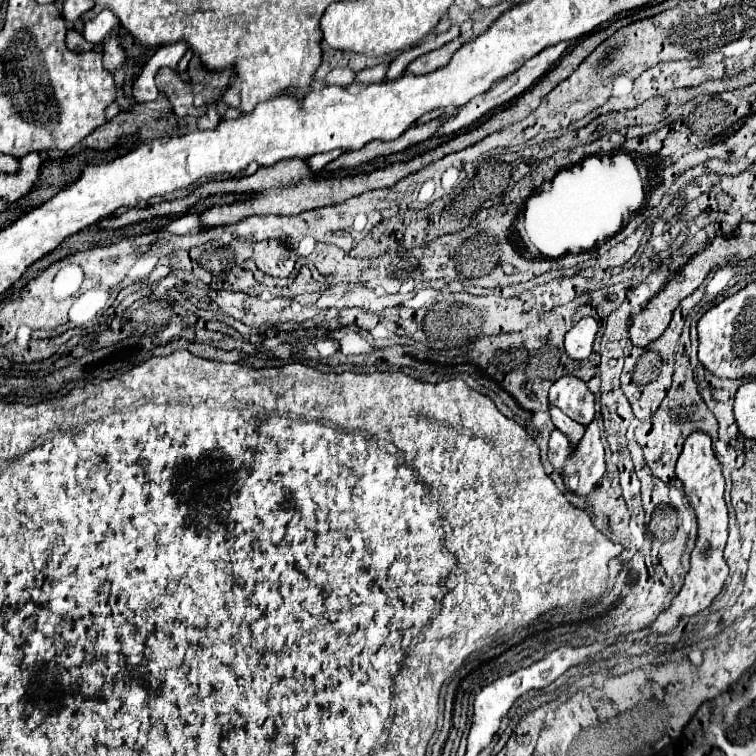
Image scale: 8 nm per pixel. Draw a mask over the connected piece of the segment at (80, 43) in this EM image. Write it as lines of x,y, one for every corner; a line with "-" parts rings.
70,30
70,32
68,32
66,42
68,42
68,48
72,48
74,52
76,52
76,50
78,50
78,52
86,52
86,50
92,50
92,48
94,48
94,44
86,42
86,40
82,38
82,34
76,32
76,30

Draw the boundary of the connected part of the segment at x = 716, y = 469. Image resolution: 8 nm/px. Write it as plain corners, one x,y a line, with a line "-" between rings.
692,432
686,438
684,450
676,462
676,476
682,480
686,498
696,512
698,538
696,538
696,546
694,546
692,556
690,556
692,566
690,566
690,572
686,574
682,590
676,594
672,604
664,612
658,614
658,618
650,626
650,632
668,632
678,624
680,618
706,610
712,604
712,600
720,594
724,580
728,576
728,566
722,558
722,550
724,550
724,544
728,538
728,510
726,510
724,499
726,482
722,472
720,472
720,464
714,456
712,440
708,434

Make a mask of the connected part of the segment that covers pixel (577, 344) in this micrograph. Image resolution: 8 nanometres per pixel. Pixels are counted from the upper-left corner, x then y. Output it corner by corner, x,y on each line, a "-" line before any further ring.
582,318
578,324
572,326
572,330
566,334
566,352
568,356
586,358
592,352
592,342
596,336
598,324
594,318

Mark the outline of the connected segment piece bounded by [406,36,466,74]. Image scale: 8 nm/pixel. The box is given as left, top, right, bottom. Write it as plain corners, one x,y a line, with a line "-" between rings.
460,36
460,38
456,38
456,40
448,42
448,44
444,44
442,48
432,50
432,52
428,52
428,54
416,58
416,60
406,68
406,72
412,72
412,74
424,74
424,72
438,70
440,66
444,66
444,64
452,58
452,54
454,54
464,42
466,42
466,38

